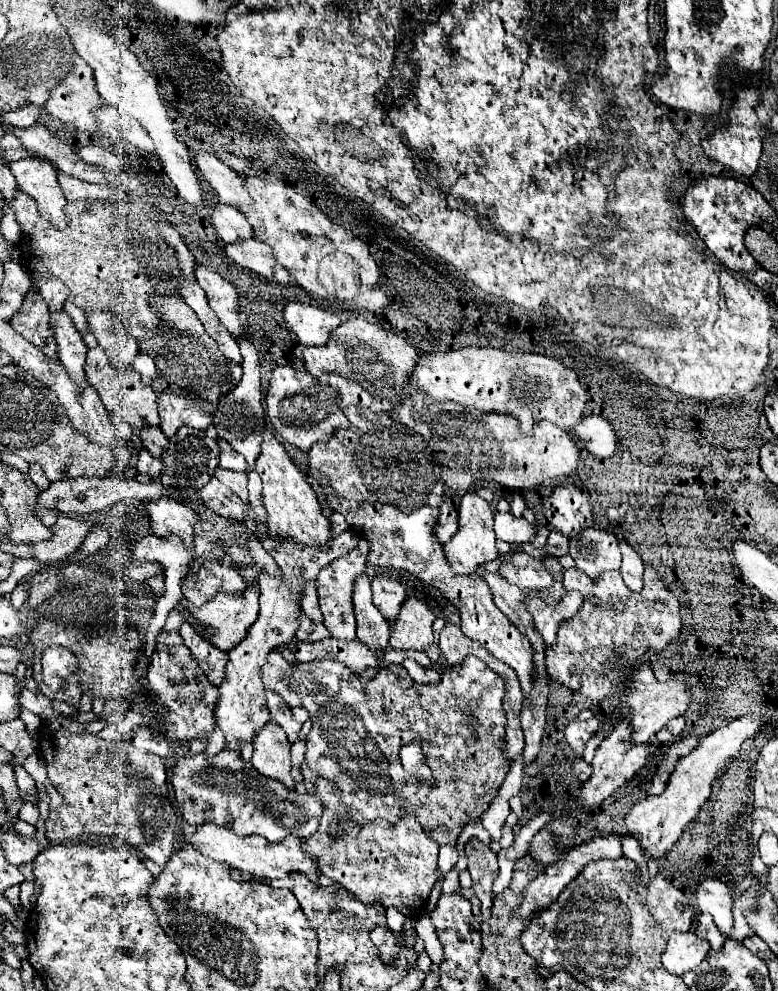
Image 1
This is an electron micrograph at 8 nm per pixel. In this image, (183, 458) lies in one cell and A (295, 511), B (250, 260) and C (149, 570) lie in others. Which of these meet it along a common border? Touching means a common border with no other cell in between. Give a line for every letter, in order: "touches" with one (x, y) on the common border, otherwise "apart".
A: apart
B: apart
C: apart

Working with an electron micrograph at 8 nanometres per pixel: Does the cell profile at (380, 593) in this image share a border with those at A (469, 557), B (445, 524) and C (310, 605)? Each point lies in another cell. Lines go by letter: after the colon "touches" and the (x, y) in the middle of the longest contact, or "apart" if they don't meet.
A: apart
B: apart
C: apart

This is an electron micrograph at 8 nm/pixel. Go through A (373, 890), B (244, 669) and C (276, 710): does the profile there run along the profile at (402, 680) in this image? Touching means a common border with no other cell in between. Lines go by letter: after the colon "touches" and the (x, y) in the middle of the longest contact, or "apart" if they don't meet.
A: touches (413, 817)
B: touches (267, 656)
C: touches (280, 696)

